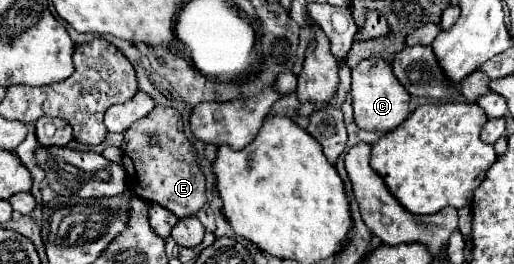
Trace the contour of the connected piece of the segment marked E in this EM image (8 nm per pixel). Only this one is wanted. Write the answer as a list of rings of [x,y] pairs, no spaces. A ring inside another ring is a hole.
[[[156,105],[152,113],[124,131],[124,143],[120,145],[122,167],[128,177],[128,189],[148,201],[170,209],[180,219],[196,215],[206,203],[206,175],[202,173],[194,145],[186,139],[182,129],[182,115],[172,107]],[[156,137],[154,143],[150,139]]]

